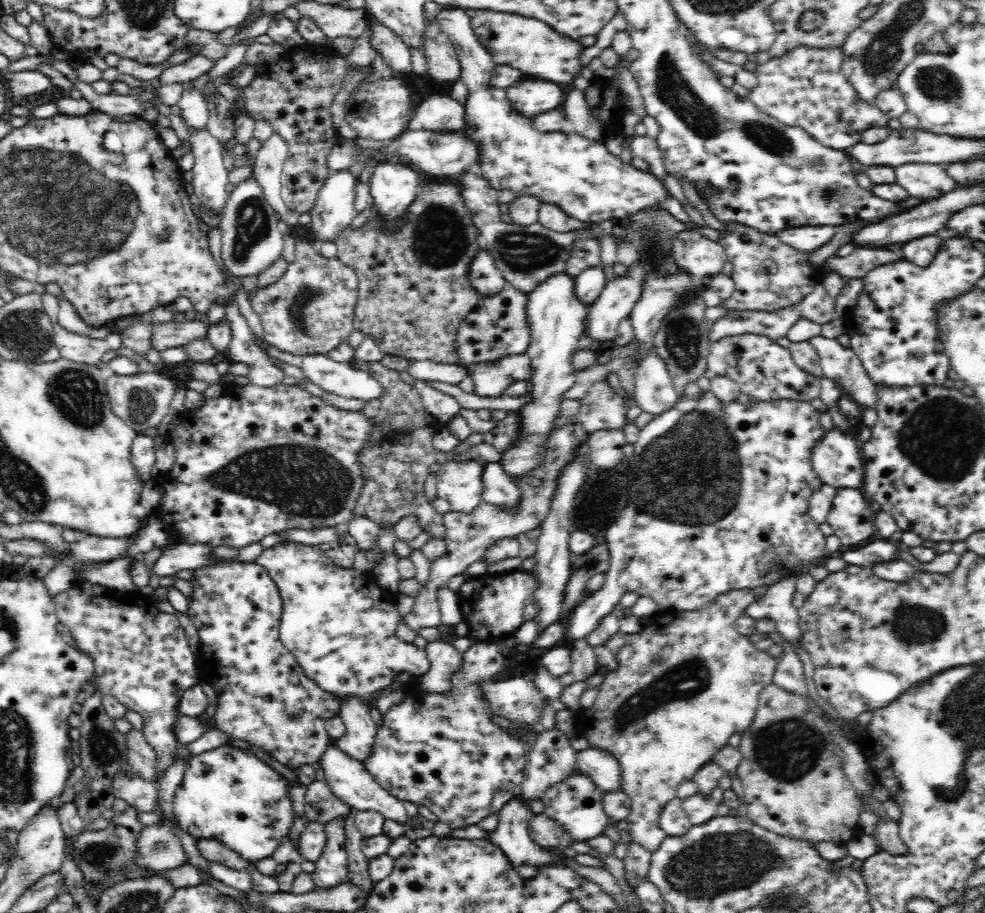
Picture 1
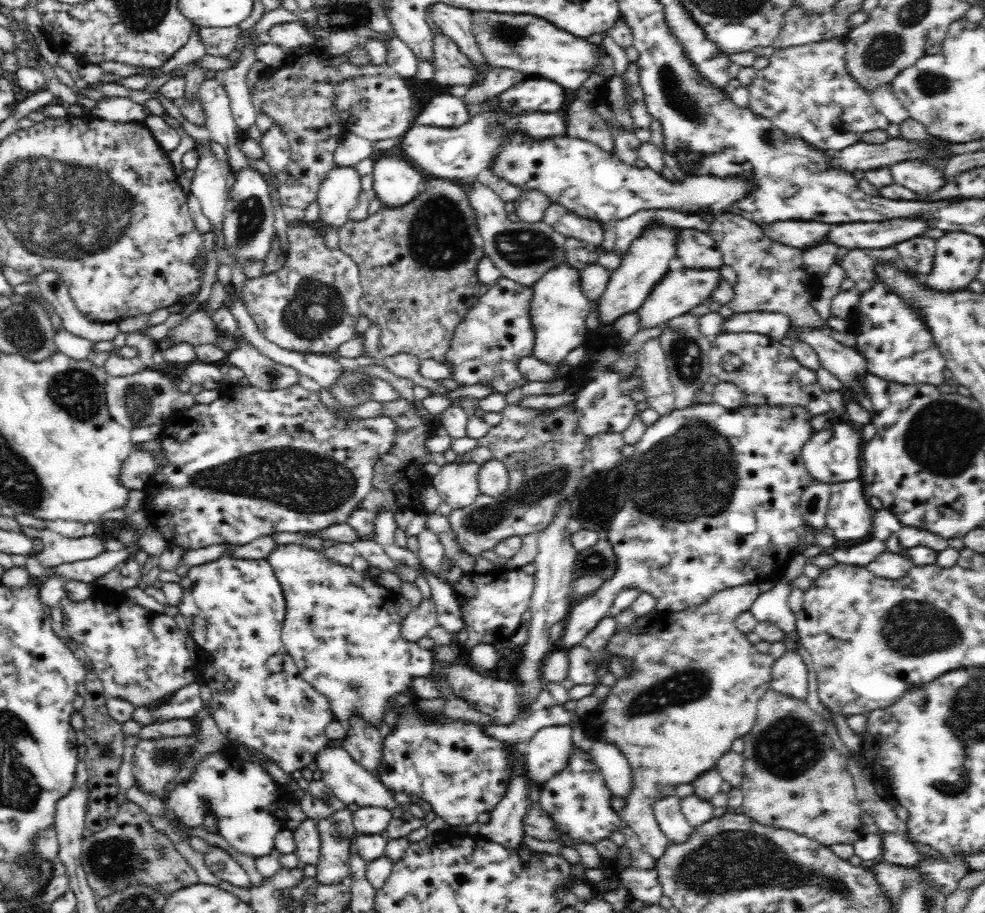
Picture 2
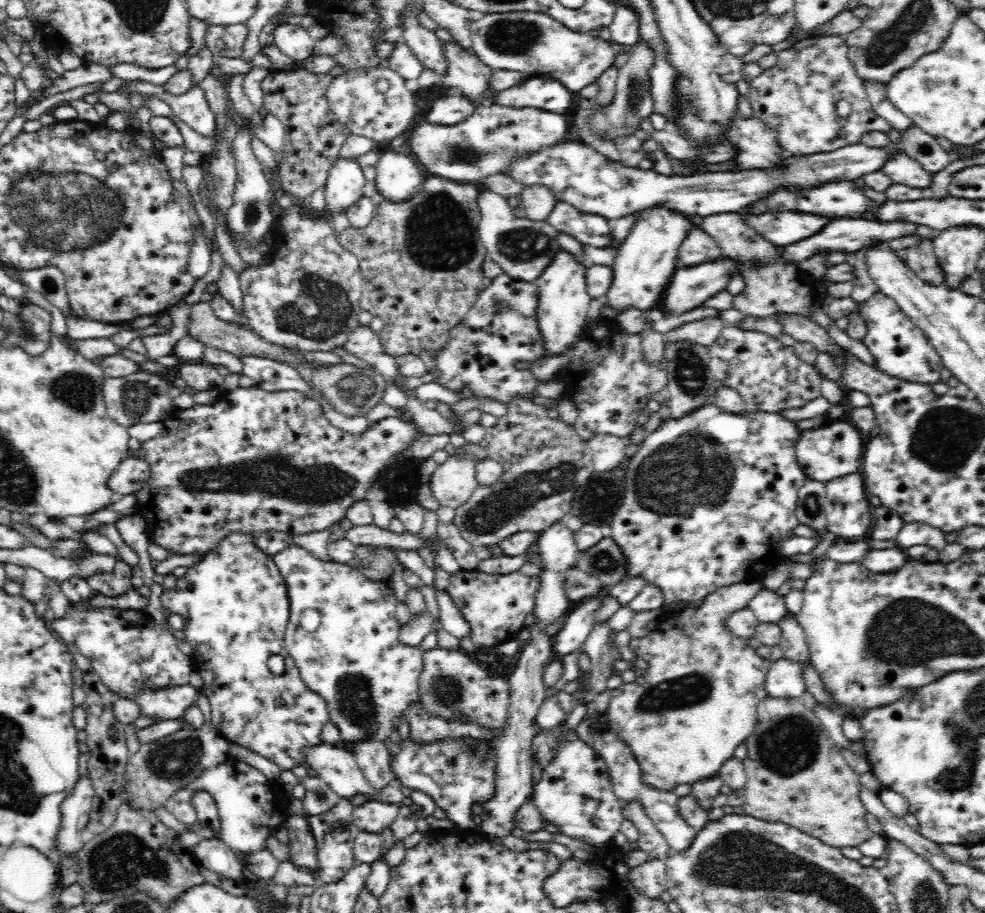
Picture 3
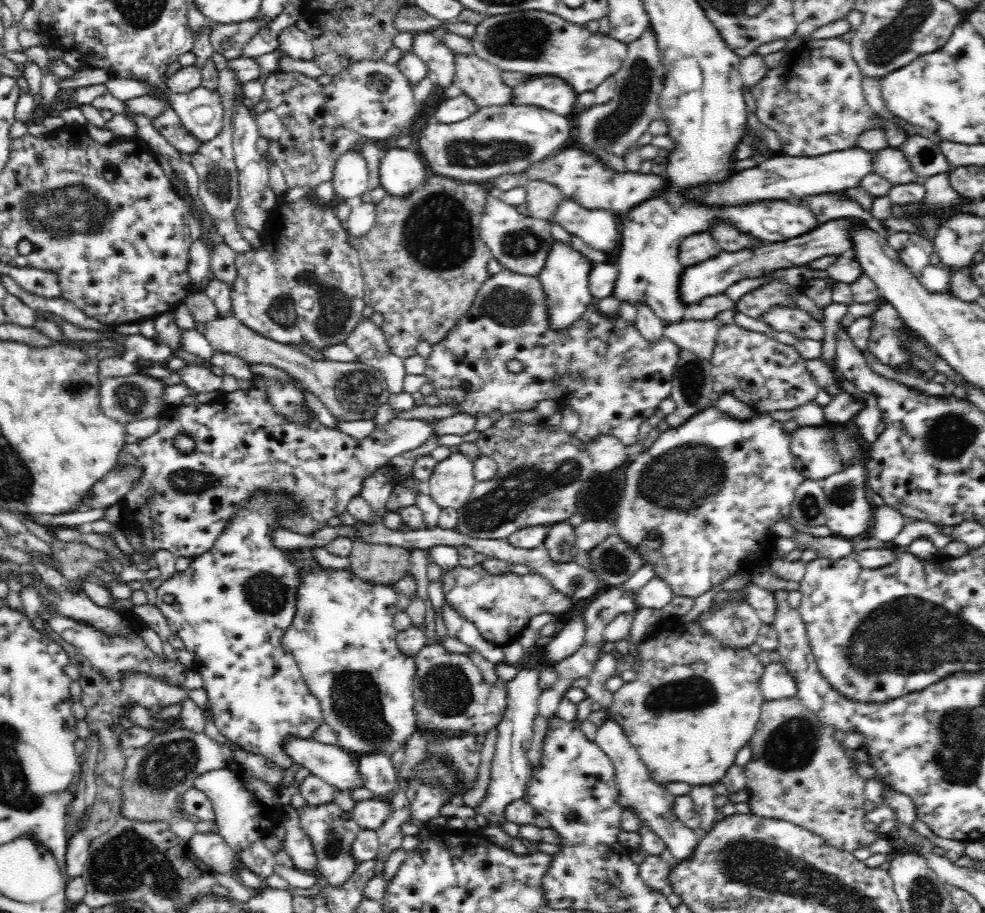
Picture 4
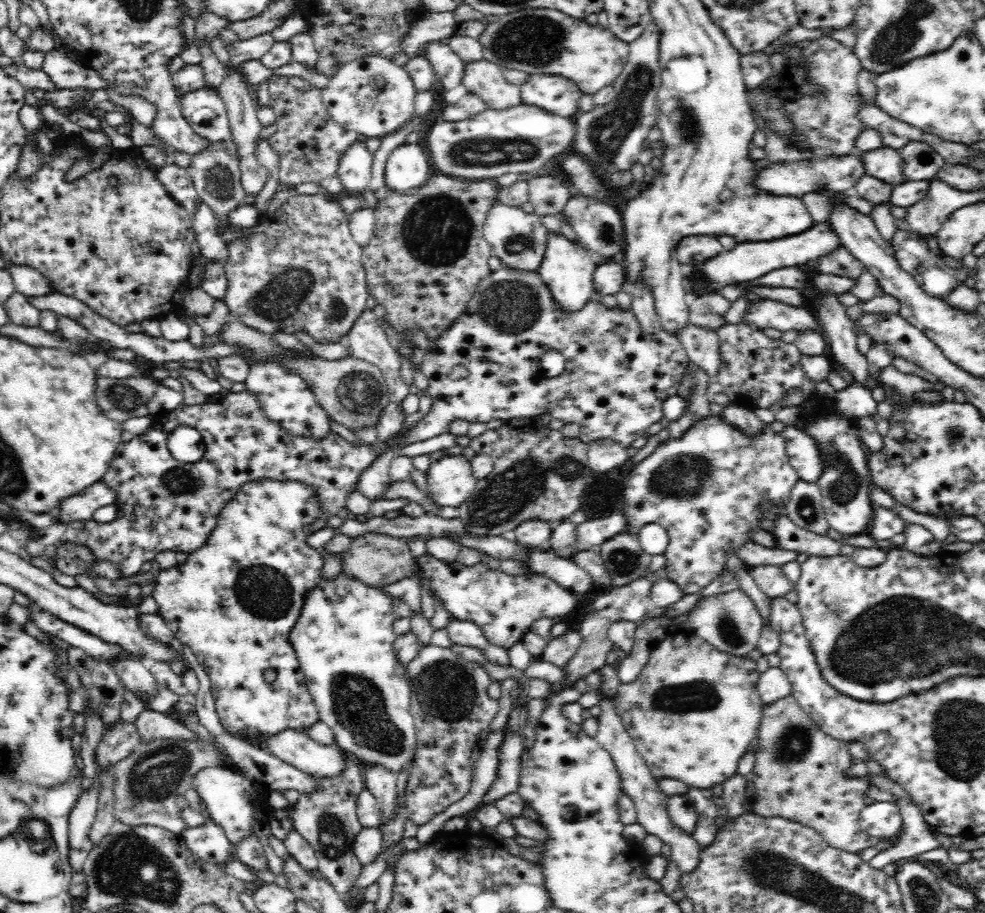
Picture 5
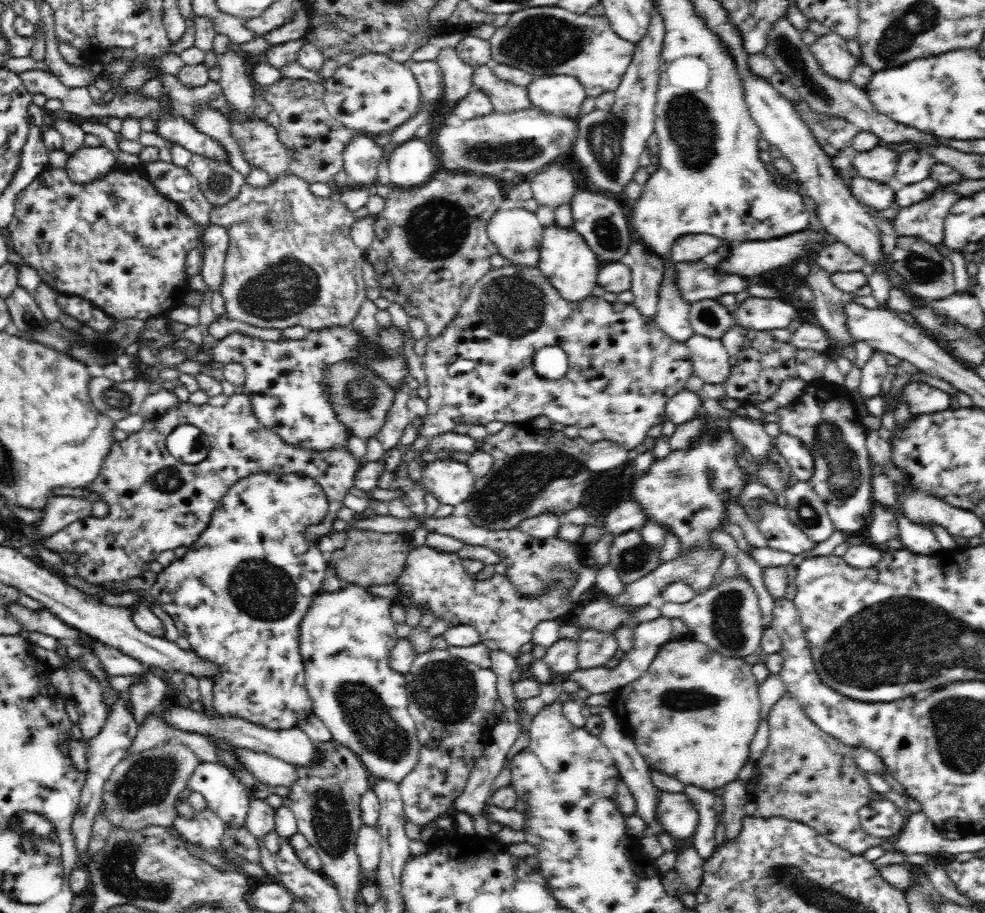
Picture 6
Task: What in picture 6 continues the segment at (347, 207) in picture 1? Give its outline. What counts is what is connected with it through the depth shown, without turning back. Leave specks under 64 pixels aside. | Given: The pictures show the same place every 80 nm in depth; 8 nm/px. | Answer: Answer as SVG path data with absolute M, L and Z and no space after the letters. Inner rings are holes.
M356 134L343 152L343 170L353 188L367 187L378 174L382 162L382 147L376 145L372 136Z

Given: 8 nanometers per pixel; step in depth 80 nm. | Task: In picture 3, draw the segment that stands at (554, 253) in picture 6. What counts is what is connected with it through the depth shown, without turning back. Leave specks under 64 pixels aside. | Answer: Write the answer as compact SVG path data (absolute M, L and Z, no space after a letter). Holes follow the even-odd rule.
M561 250L551 260L541 275L534 281L538 287L538 306L536 321L542 333L542 347L546 356L562 355L572 343L575 343L586 326L586 311L590 306L591 296L586 290L586 267L578 263L574 256Z

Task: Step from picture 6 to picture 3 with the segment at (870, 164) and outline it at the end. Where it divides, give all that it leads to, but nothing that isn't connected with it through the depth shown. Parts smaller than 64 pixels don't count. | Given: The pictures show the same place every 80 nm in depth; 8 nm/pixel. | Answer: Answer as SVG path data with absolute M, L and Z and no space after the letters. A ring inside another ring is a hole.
M902 151L894 153L881 168L894 184L906 185L927 191L931 188L933 175L924 170L918 160L910 158Z

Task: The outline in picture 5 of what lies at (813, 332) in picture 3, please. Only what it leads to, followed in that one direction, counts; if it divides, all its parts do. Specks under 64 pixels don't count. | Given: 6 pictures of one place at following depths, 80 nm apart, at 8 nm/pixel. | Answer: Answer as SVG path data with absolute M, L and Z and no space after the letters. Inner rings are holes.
M771 299L750 305L745 312L744 320L756 328L776 328L782 333L788 330L822 331L811 309Z

